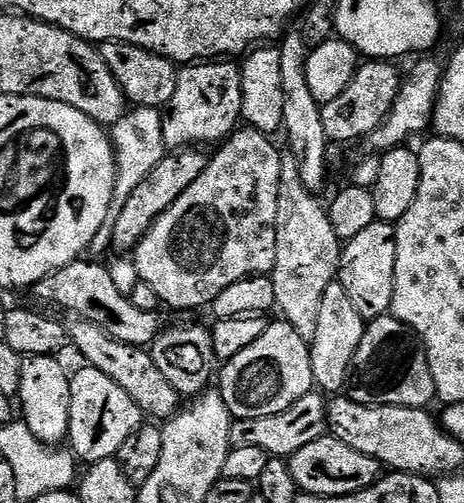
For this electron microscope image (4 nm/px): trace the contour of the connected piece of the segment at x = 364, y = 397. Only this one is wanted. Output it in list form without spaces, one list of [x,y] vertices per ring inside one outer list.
[[[391,314],[367,321],[362,334],[362,342],[358,342],[358,350],[354,354],[348,371],[346,395],[348,399],[359,404],[427,409],[428,403],[436,400],[436,387],[434,386],[434,374],[430,374],[428,355],[424,352],[424,345],[420,343],[419,336]]]

